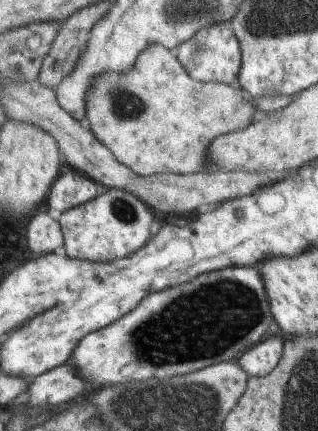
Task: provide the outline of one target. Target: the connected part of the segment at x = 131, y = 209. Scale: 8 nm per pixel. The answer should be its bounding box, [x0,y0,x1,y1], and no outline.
[58,190,156,264]

